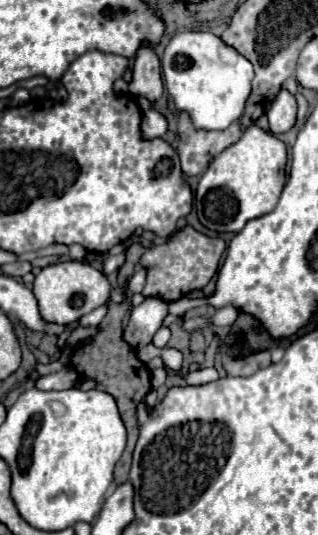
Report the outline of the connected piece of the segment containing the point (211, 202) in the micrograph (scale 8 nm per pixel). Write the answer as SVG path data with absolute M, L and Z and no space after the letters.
M249 126L239 142L223 150L201 176L195 192L195 210L199 222L215 232L237 234L249 220L269 214L283 192L287 148L259 126Z

